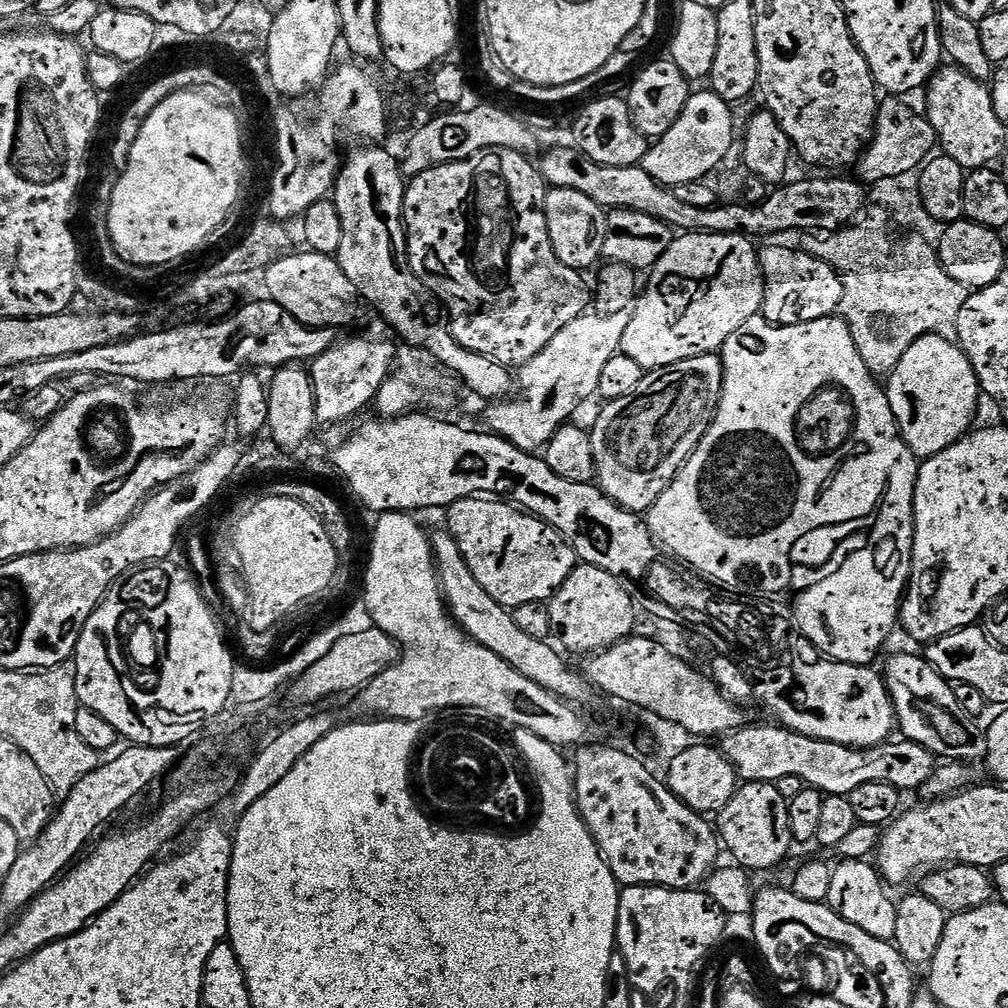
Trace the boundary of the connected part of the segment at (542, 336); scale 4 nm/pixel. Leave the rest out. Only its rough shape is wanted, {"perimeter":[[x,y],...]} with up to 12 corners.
{"perimeter":[[539,167],[411,177],[412,272],[466,350],[524,367],[590,308]]}

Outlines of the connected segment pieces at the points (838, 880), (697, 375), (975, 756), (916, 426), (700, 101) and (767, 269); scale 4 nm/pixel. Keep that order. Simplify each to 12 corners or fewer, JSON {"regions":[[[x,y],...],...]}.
{"regions":[[[841,859],[827,905],[894,941],[897,901],[877,865]],[[719,355],[645,371],[590,428],[598,487],[637,514],[712,429]],[[923,655],[882,675],[903,739],[948,762],[983,761],[981,721]],[[923,336],[886,391],[917,458],[967,436],[982,401],[959,343]],[[691,93],[641,167],[667,188],[705,179],[733,138],[732,106]],[[799,247],[759,249],[762,314],[805,324],[839,313],[840,275]]]}

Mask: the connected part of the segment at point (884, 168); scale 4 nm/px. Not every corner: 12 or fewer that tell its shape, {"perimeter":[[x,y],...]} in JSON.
{"perimeter":[[879,101],[858,161],[869,185],[919,169],[938,144],[927,115]]}

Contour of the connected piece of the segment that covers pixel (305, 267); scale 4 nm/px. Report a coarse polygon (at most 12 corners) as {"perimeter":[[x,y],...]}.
{"perimeter":[[311,250],[264,269],[270,300],[343,329],[358,305],[339,259]]}

